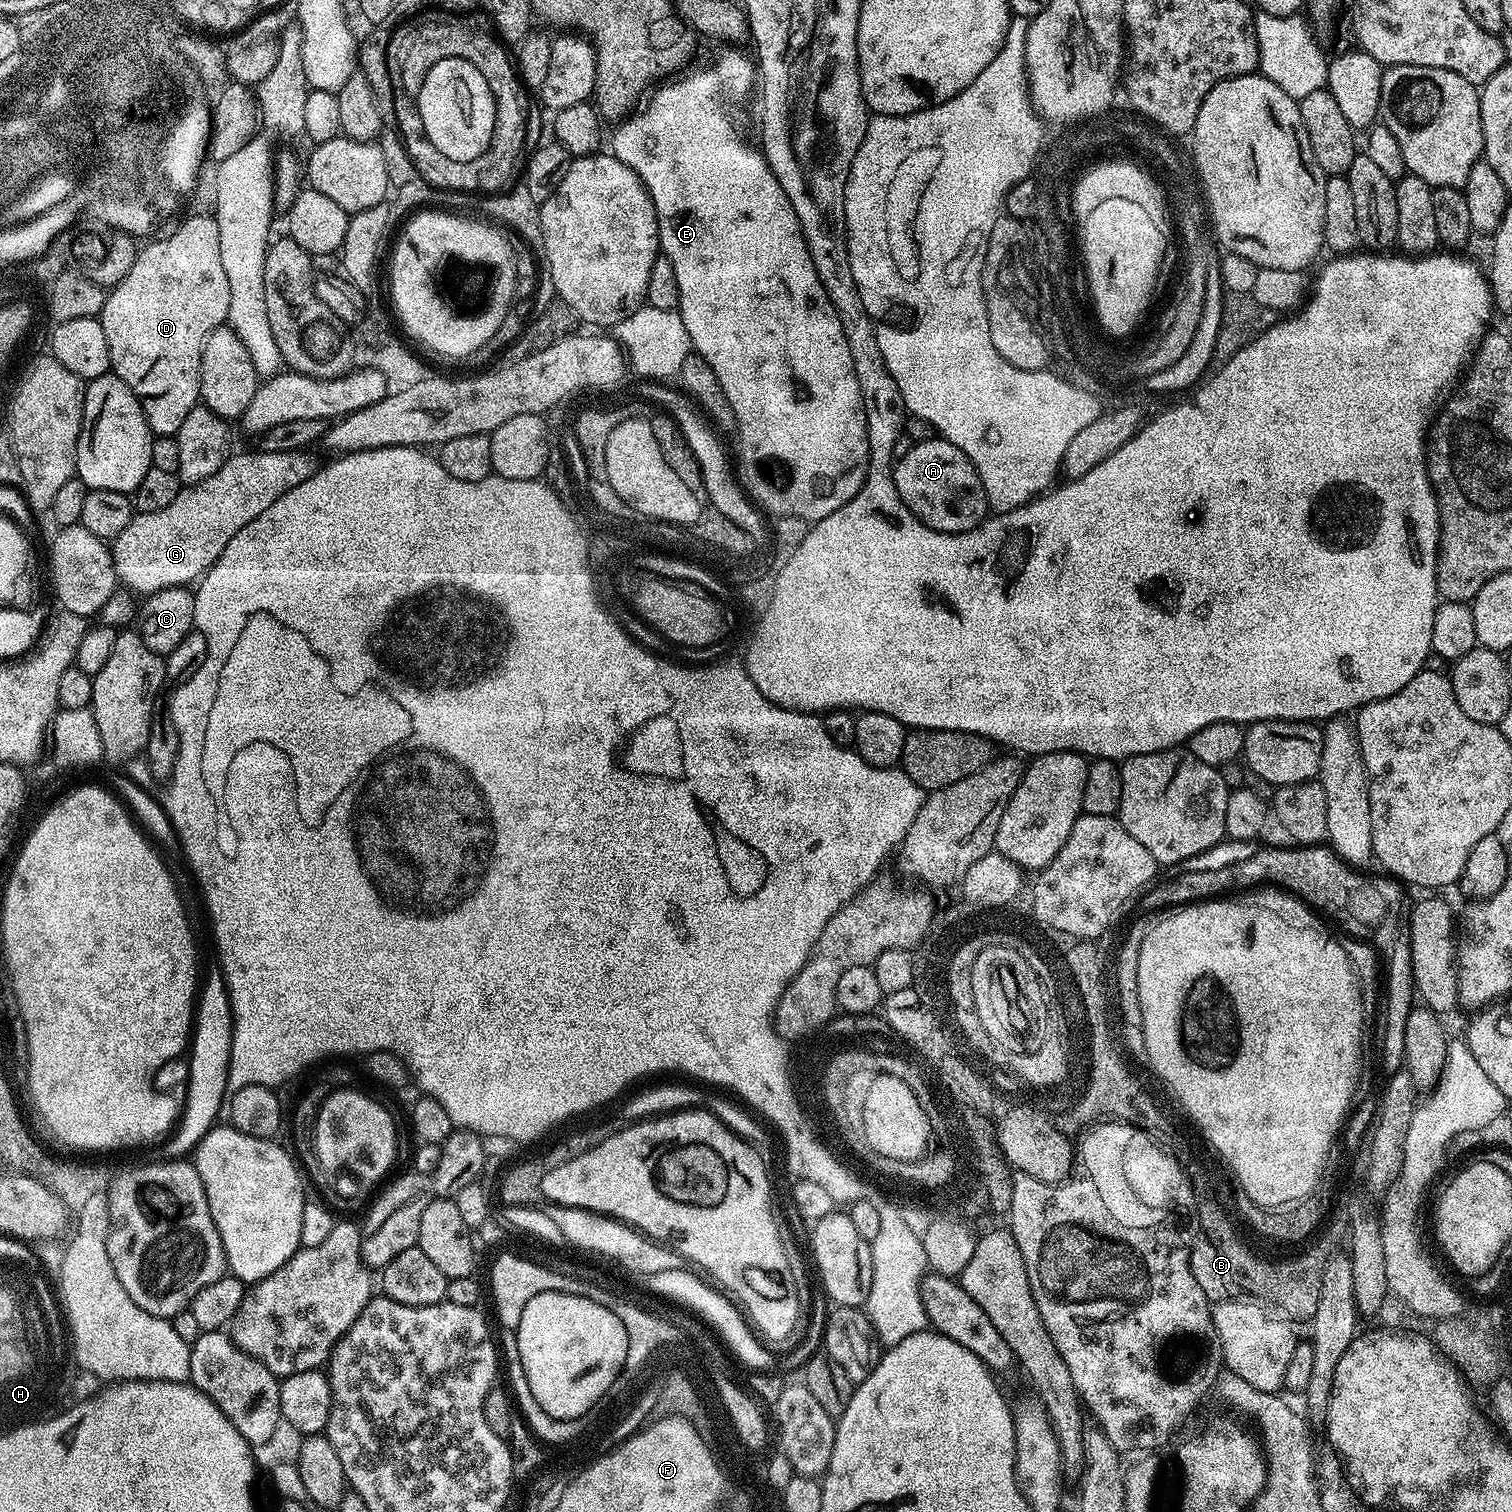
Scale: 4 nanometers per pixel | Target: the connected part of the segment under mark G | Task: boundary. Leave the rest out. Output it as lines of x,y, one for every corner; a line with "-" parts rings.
253,450
253,452
242,452
240,454
233,453
229,455
228,461
222,466
222,470
218,470
218,474
210,474
210,478
206,478
202,482
181,487
178,498
174,498
174,502
170,502
170,506
165,506
164,509
157,512
136,512
132,517
130,526
126,526
126,530
122,530
122,534
118,534
110,544
117,581
129,593
137,594
136,592
140,592
139,595
141,597
151,596
153,592
157,592
163,588
179,588
199,581
200,577
209,568
214,566
214,562
222,554
222,550
226,550
226,542
230,542
230,538
234,538
234,534
238,534
238,530
242,530
242,527
248,525
250,521
253,521
254,518
262,514
263,510
266,510
267,507
274,506
274,502
278,502
278,498
282,498
282,494
286,494
286,490
290,490
294,486
306,482
306,478
310,478
316,473
318,467
317,461
312,461
307,454
308,452
304,450
298,452
262,452

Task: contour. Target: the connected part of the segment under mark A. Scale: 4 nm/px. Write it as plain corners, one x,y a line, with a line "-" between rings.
933,438
916,442
892,469
894,486
906,506
928,528
939,532
968,532
989,515
986,490
978,470
949,440

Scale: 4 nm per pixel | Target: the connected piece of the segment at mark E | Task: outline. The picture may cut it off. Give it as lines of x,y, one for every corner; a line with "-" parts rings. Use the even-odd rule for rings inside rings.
724,46
713,64
696,68
693,72
685,71
661,83
647,97
648,105
646,100
643,107
615,125
616,133
612,136
610,152
630,170
634,170
650,194
658,222
656,237
660,240
659,251
667,256
678,278
678,311
689,334
689,342
695,355
703,358
714,370
718,386
722,386
722,394
726,394
726,402
730,402
730,410
734,410
735,431
740,432
740,460
744,463
744,476
748,479
746,488
751,499
765,513
773,512
773,517
793,515
794,518
815,522
846,506
846,502
850,502
850,498
854,498
854,494
858,494
864,485
870,455
866,438
866,414
862,406
862,390
858,390
858,378
854,375
854,358
850,358
850,346
846,342
846,334
842,334
842,322
838,322
834,306
818,278
818,270
814,270
814,262
810,262
810,250
800,229
798,214
794,214
790,198
786,198
786,190
782,190
763,151
744,137
744,112
740,109
740,103
744,96
751,94
752,83
755,80
757,83
758,68
750,56
748,61
747,54
740,51
744,50
736,46

